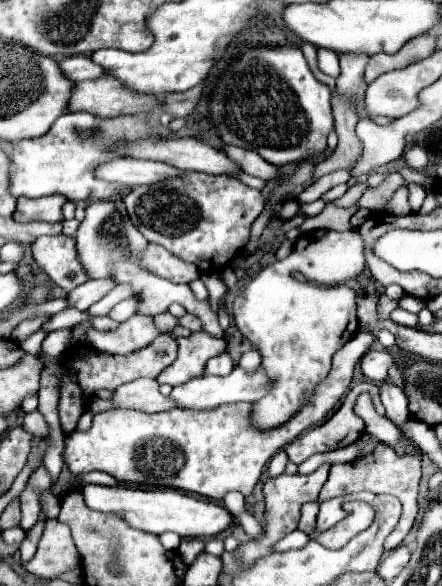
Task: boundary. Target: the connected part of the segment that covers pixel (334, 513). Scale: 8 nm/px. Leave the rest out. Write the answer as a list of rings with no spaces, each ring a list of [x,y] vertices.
[[[338,497],[338,499],[324,501],[320,505],[320,513],[318,513],[318,521],[316,521],[316,527],[320,531],[322,529],[330,529],[340,519],[340,507],[342,507],[344,501],[346,501],[346,497]]]

